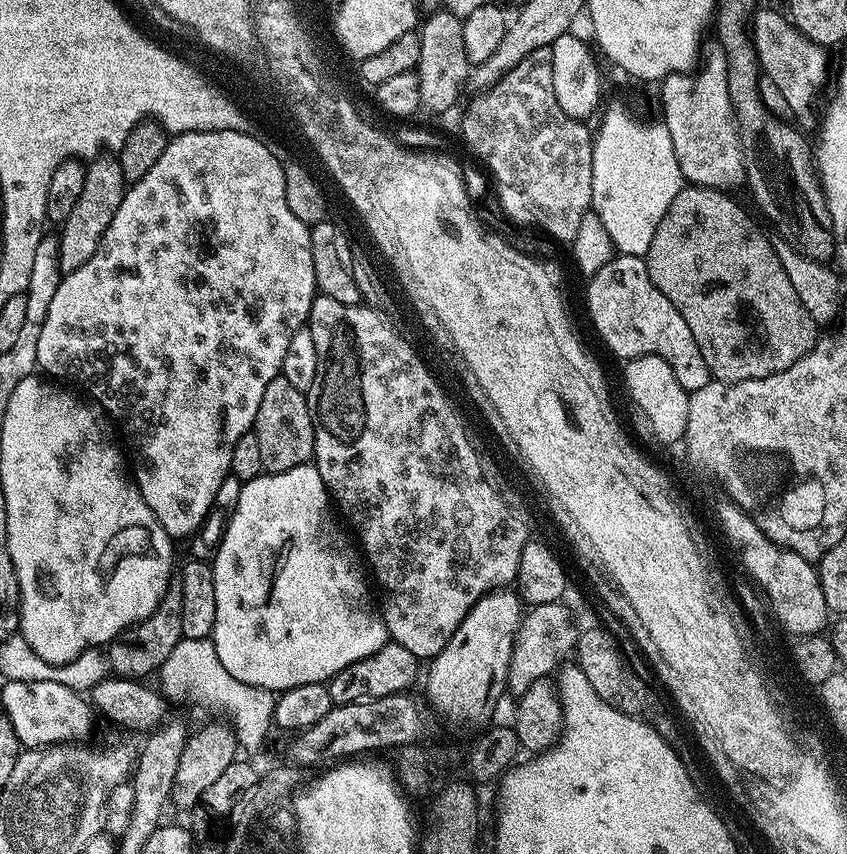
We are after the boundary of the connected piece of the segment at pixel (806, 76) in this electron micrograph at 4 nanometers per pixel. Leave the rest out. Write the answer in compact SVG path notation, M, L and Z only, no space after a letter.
M757 7L750 16L750 37L752 49L756 51L756 60L760 63L763 75L778 86L778 90L786 97L786 106L797 117L808 112L812 102L812 95L819 88L820 83L828 74L829 54L823 47L808 40L807 37L789 23L787 17L772 8Z

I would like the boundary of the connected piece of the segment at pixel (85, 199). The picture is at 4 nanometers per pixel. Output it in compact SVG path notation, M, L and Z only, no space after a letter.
M104 154L93 159L84 169L85 181L82 187L82 194L70 211L70 216L58 228L58 262L61 273L67 274L78 270L90 258L94 258L94 250L102 242L102 234L106 234L106 226L110 226L110 218L118 211L126 191L126 183L123 180L122 170L119 169L119 162L111 155Z

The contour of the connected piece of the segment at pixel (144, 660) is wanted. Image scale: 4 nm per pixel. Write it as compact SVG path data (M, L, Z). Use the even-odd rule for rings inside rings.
M172 574L155 610L146 618L129 624L111 644L107 645L106 655L111 671L120 678L148 678L144 676L150 675L151 672L152 675L159 673L166 658L170 658L170 654L174 654L174 646L178 646L178 642L182 639L184 639L182 634L182 582L179 575Z

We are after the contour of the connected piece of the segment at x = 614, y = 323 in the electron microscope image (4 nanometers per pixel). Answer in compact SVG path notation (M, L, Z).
M613 255L612 259L594 273L587 283L588 316L592 319L592 324L596 327L596 332L600 335L601 342L604 343L614 355L621 356L621 361L627 362L639 356L657 356L658 358L662 358L666 362L670 362L670 370L674 370L674 378L678 378L678 383L680 383L688 393L694 390L702 390L702 386L706 386L712 381L712 375L706 366L706 358L702 358L702 350L698 350L698 342L694 342L694 334L690 334L690 326L686 326L686 318L682 318L682 314L678 314L678 310L674 310L674 302L670 302L670 298L666 298L666 294L662 294L662 290L658 290L658 286L654 286L654 282L648 273L648 267L646 266L644 257Z

